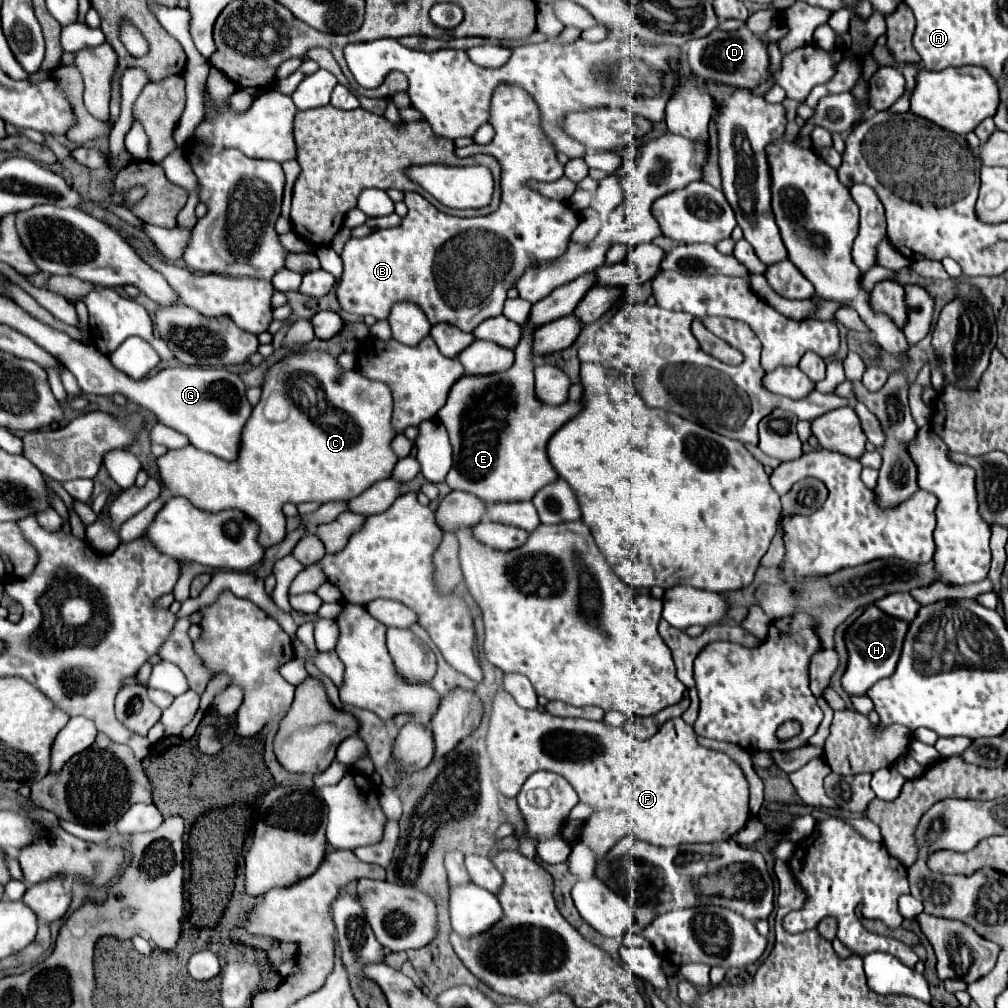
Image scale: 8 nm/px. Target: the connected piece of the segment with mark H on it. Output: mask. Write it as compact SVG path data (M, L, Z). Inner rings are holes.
M869 605L855 619L855 623L851 623L847 627L845 645L849 651L849 661L847 661L847 669L841 677L841 687L849 695L865 695L873 683L877 683L883 677L889 677L895 671L907 625L909 625L907 621L893 619L893 617L885 615L883 611L879 611L875 605Z

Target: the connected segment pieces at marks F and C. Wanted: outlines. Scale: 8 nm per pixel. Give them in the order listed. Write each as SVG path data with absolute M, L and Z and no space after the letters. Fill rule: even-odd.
M501 691L493 697L489 717L489 755L495 767L499 765L497 757L507 757L505 765L497 771L497 789L505 797L517 797L527 777L541 769L565 777L577 791L579 801L595 809L593 815L581 825L579 843L589 847L597 861L601 861L601 857L605 857L605 853L627 835L659 847L673 847L681 843L715 843L733 837L749 817L749 789L739 765L721 751L701 747L695 739L693 727L681 717L661 725L651 739L639 741L621 727L611 727L603 721L555 717L545 711L523 709L509 693Z
M313 351L289 355L275 363L267 373L265 383L261 403L253 407L253 413L241 431L241 453L237 455L237 461L225 461L187 445L183 449L169 449L157 459L157 467L171 495L187 497L193 505L205 511L243 511L259 525L261 547L269 549L285 539L285 517L281 511L285 503L297 505L305 501L349 501L361 495L373 483L387 479L397 463L397 457L389 447L391 439L395 437L395 431L391 429L393 397L389 385L383 381L371 381L357 371L343 371L333 355L327 351ZM271 393L285 395L287 415L283 421L271 421L265 417L265 403Z

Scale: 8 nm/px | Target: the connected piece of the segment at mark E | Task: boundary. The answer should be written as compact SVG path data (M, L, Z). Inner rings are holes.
M527 327L515 349L513 367L487 377L461 377L451 387L447 403L437 413L453 445L453 467L445 483L489 505L501 501L529 501L541 487L557 479L547 459L547 441L581 409L581 403L551 407L535 397L529 347L531 335L533 327Z

